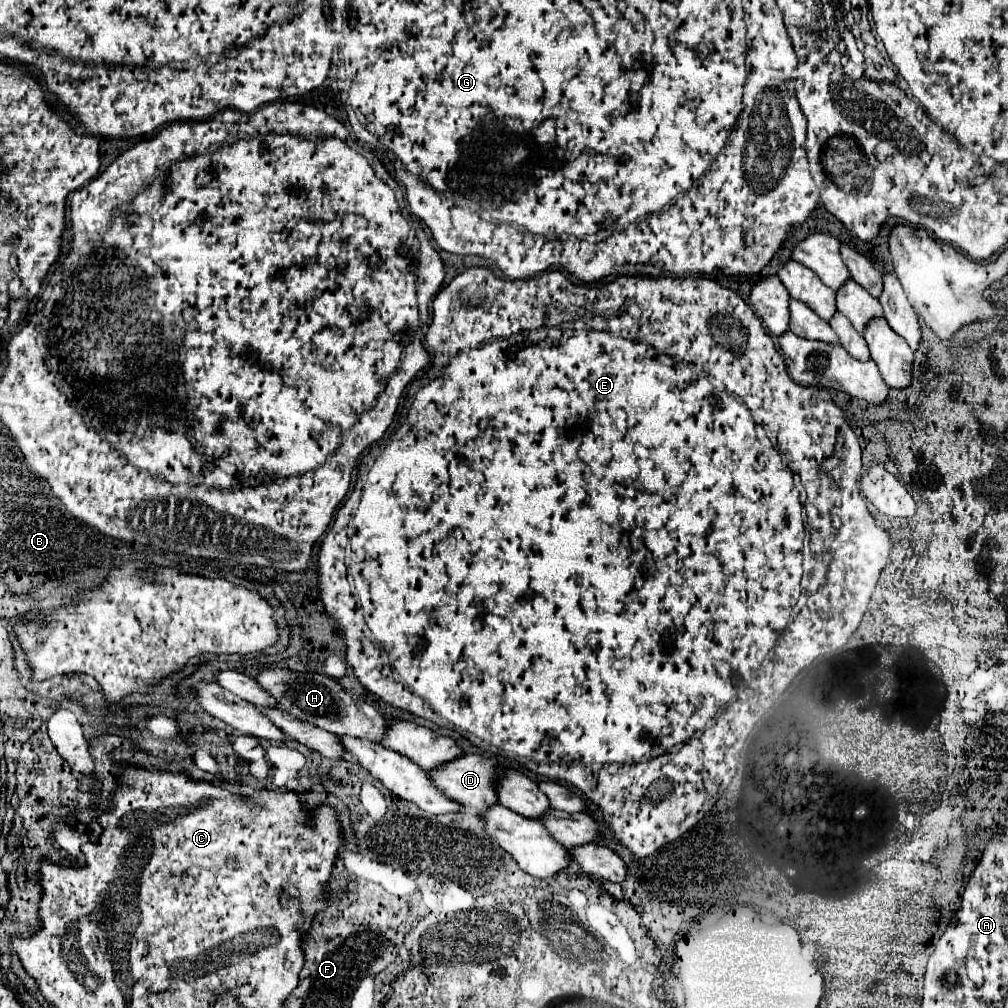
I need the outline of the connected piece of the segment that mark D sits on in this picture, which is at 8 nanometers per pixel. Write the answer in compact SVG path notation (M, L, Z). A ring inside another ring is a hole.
M462 754L456 760L450 760L446 764L436 766L434 770L428 770L426 774L434 782L434 786L438 786L438 790L442 790L442 794L446 798L462 804L464 808L472 808L472 812L474 812L474 808L486 808L486 806L498 803L494 786L492 786L494 766L496 766L496 760L484 758L480 754Z

